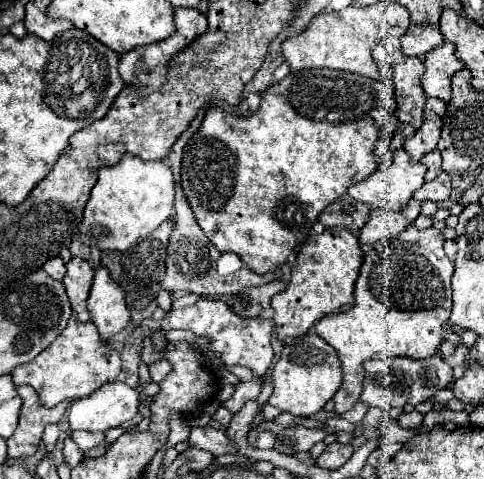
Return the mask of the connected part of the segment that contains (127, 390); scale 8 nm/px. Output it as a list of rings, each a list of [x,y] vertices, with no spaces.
[[[112,381],[92,395],[76,399],[68,411],[70,429],[106,431],[138,413],[138,393],[126,383]]]

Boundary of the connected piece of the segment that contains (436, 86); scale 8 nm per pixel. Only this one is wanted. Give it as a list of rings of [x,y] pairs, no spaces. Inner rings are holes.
[[[444,41],[440,47],[428,51],[424,55],[424,75],[422,75],[422,89],[426,97],[436,97],[442,101],[450,101],[450,81],[452,75],[464,69],[464,63],[456,59],[452,43]]]

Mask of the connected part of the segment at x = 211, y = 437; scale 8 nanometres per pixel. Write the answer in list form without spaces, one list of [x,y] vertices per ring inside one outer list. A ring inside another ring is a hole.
[[[194,427],[190,431],[190,445],[198,449],[206,449],[210,453],[224,455],[224,453],[238,453],[236,443],[226,435],[224,429],[214,429],[214,427]]]

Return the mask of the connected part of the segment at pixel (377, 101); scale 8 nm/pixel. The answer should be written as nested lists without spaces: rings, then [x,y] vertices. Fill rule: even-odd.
[[[304,69],[304,71],[290,73],[282,81],[270,85],[262,93],[262,97],[264,99],[262,99],[260,111],[252,113],[250,117],[236,117],[236,115],[224,111],[222,107],[208,107],[200,129],[188,141],[188,145],[184,147],[184,155],[182,155],[182,189],[186,193],[186,199],[190,203],[190,209],[196,217],[200,229],[206,233],[206,237],[214,243],[214,247],[220,253],[236,253],[254,273],[268,273],[268,271],[280,267],[282,263],[286,263],[294,245],[298,241],[304,241],[308,237],[308,233],[312,231],[312,223],[316,221],[320,211],[324,207],[328,207],[334,199],[342,197],[352,183],[356,183],[360,179],[366,179],[376,169],[378,157],[374,155],[374,145],[376,145],[376,139],[378,139],[378,131],[390,121],[388,113],[392,111],[392,115],[394,115],[394,111],[396,111],[396,99],[394,99],[392,83],[368,79],[368,77],[362,77],[362,75],[356,75],[356,73],[334,71],[334,69]]]

